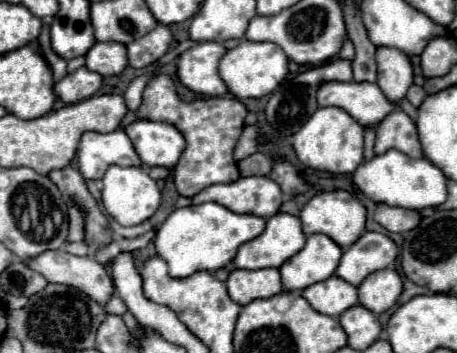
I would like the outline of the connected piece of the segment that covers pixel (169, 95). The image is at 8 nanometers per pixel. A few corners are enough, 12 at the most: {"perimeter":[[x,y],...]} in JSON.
{"perimeter":[[169,76],[145,88],[137,116],[173,124],[185,150],[181,196],[239,178],[237,98],[183,102]]}

